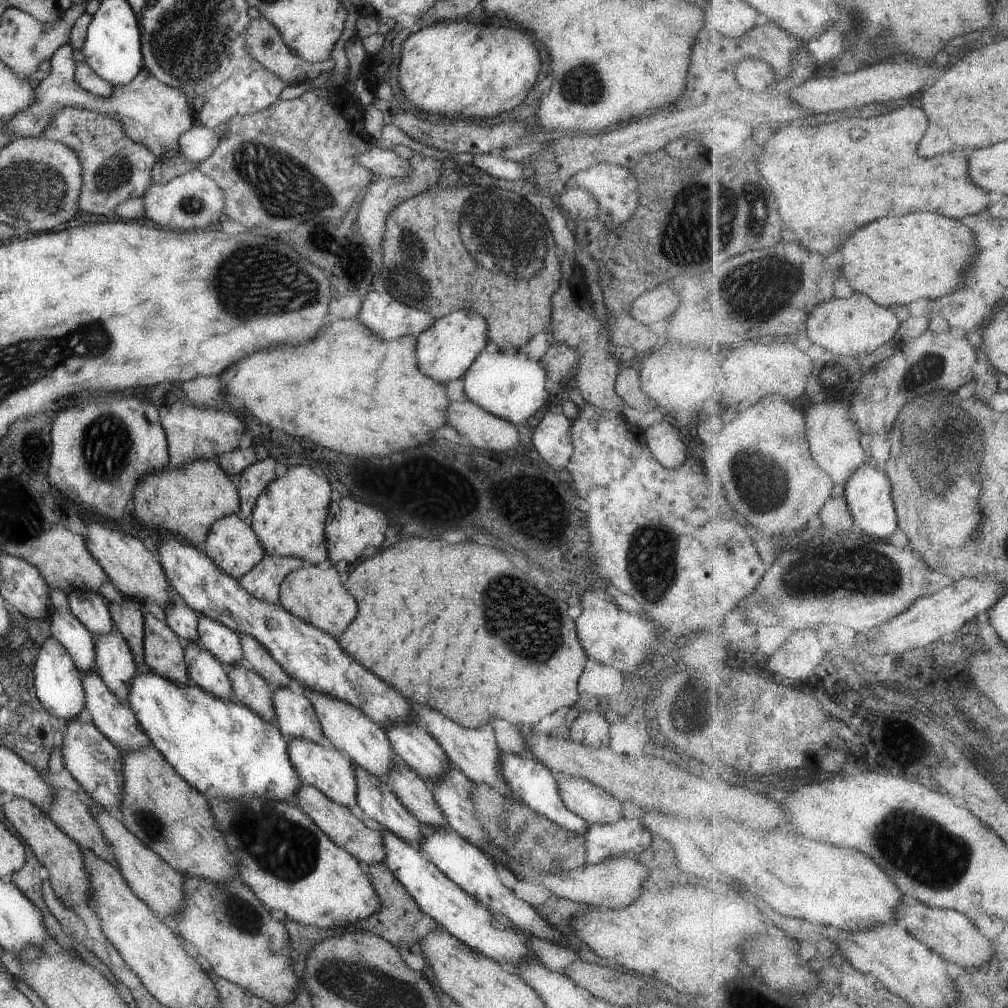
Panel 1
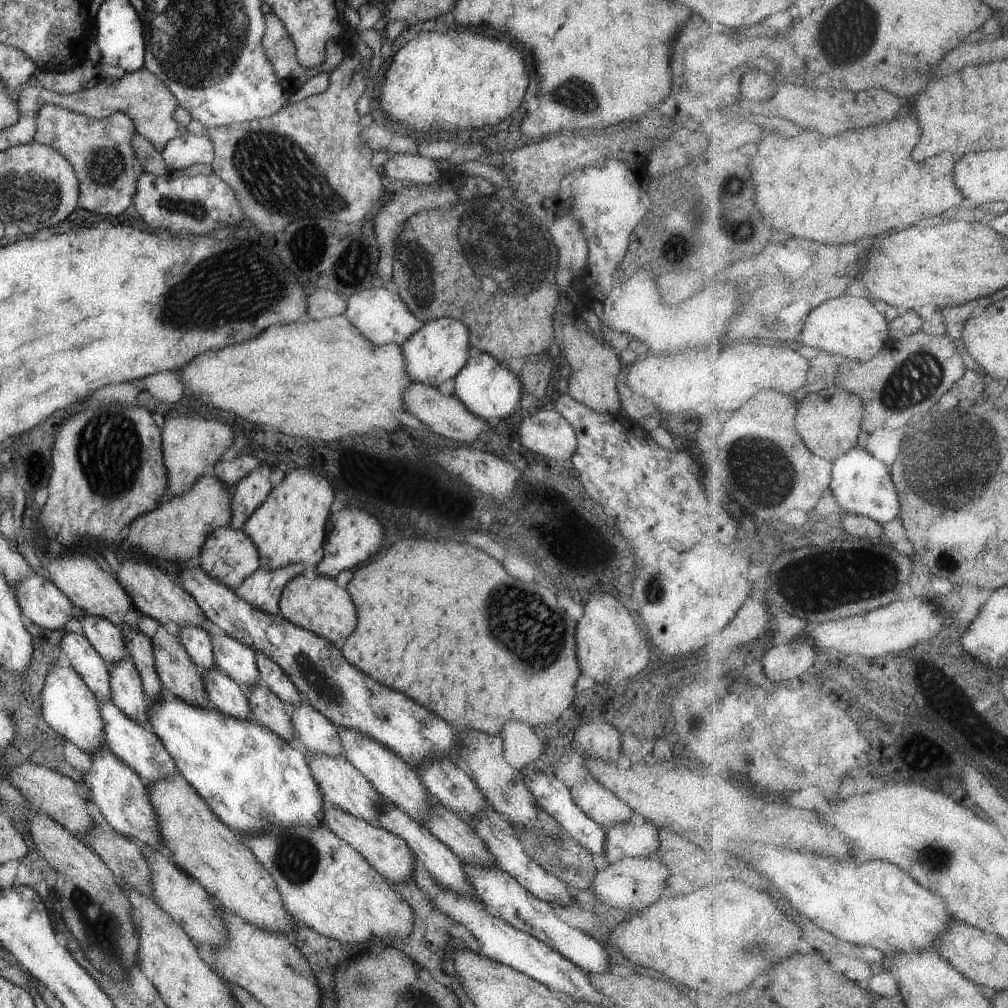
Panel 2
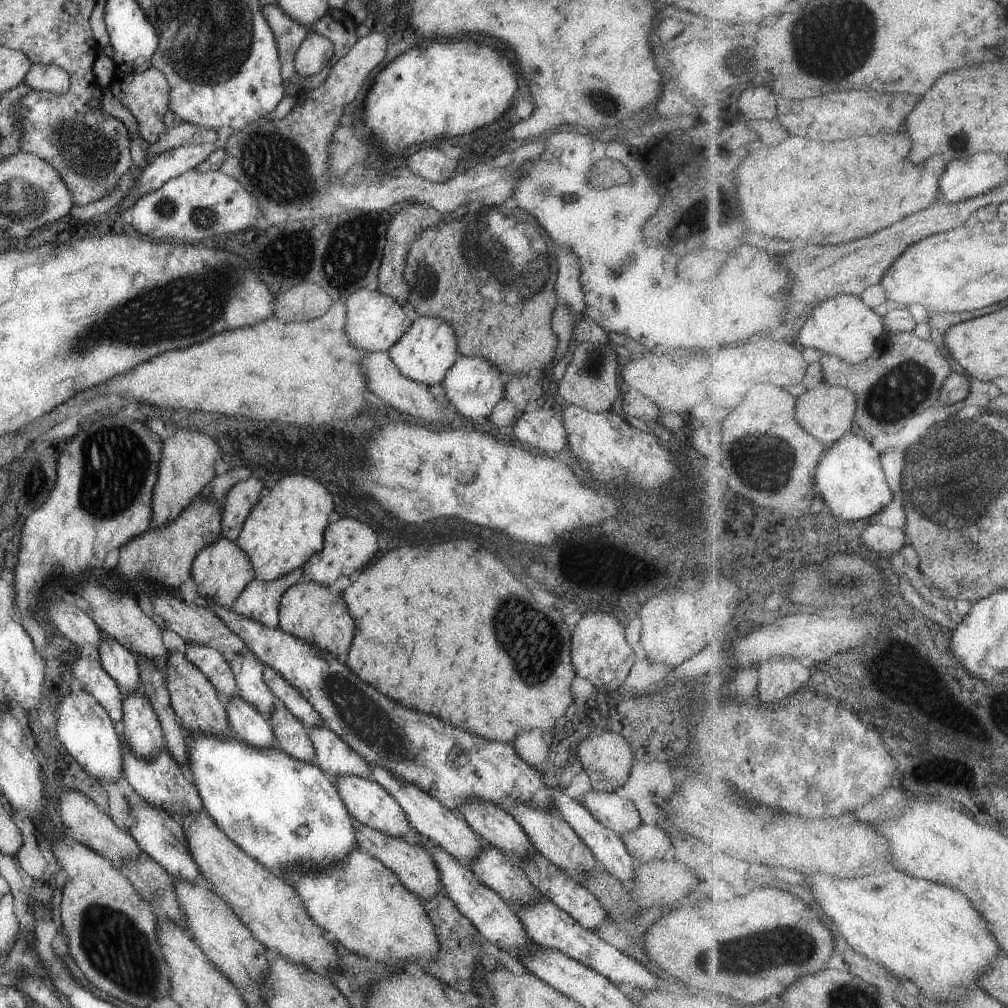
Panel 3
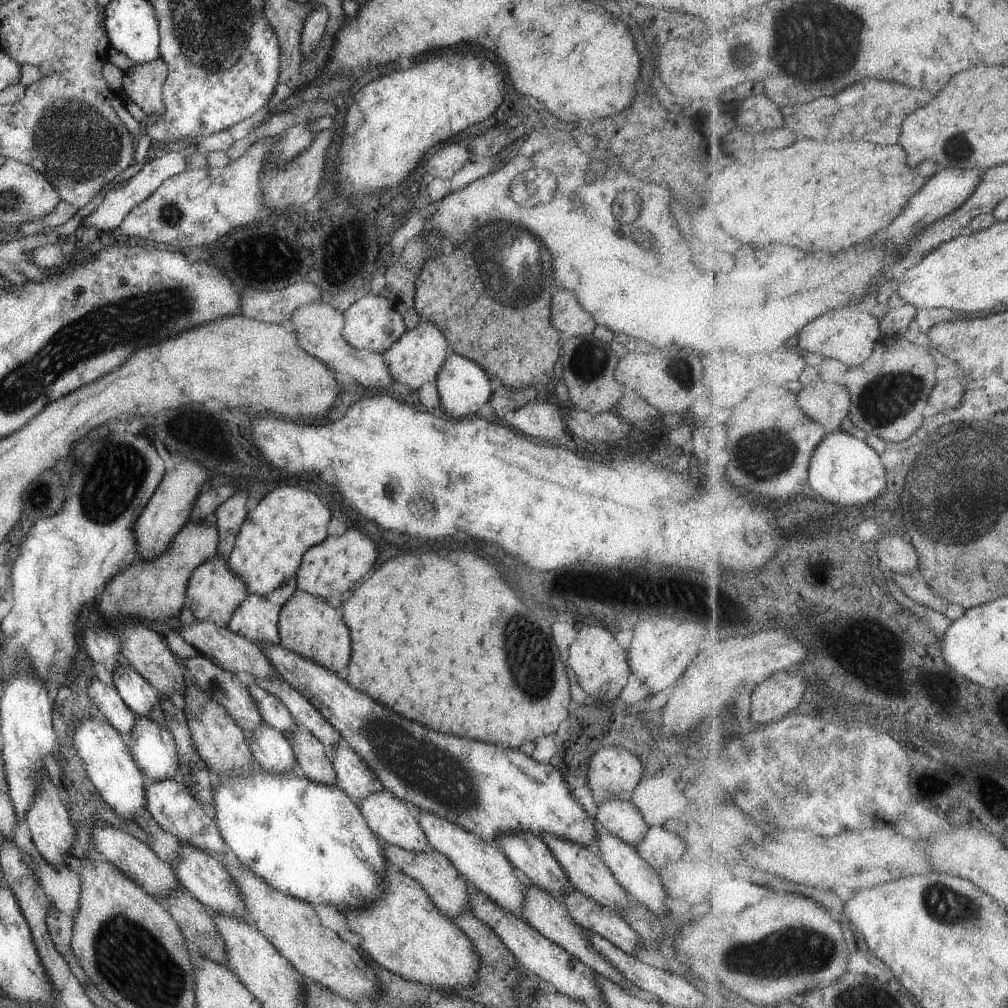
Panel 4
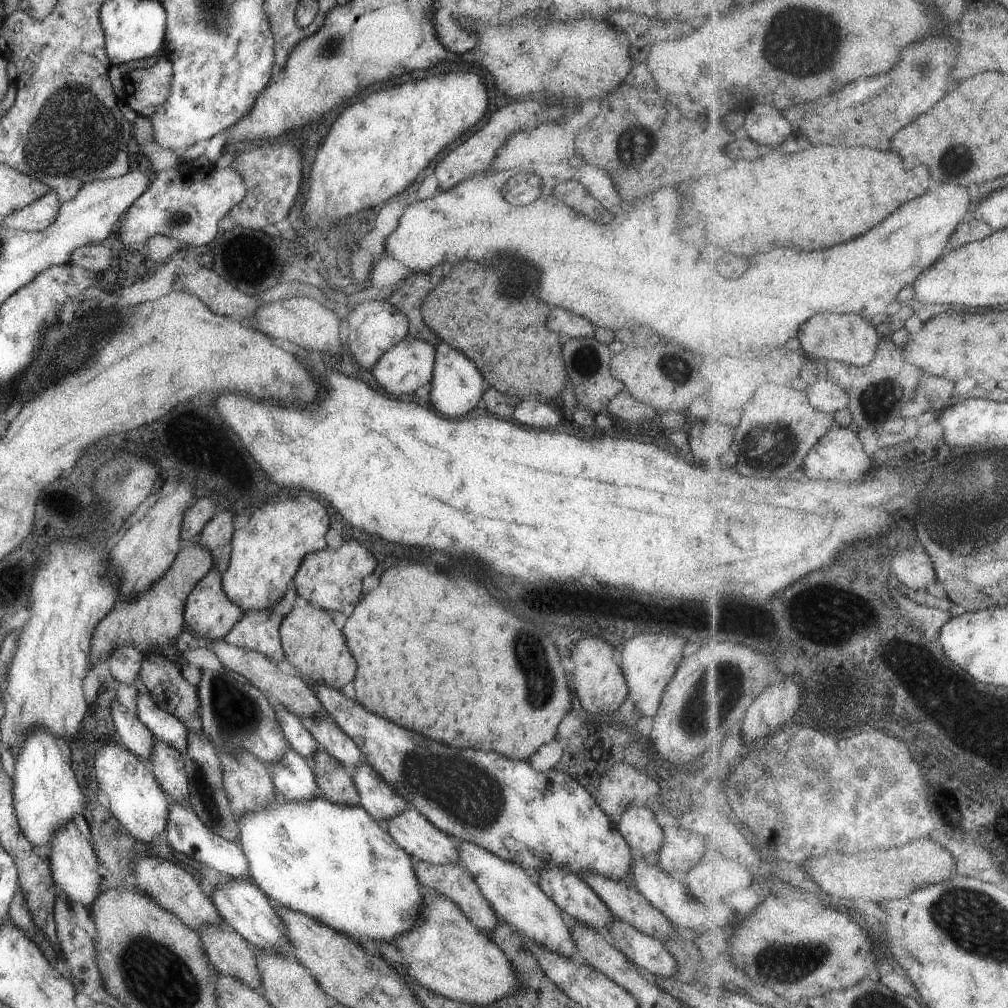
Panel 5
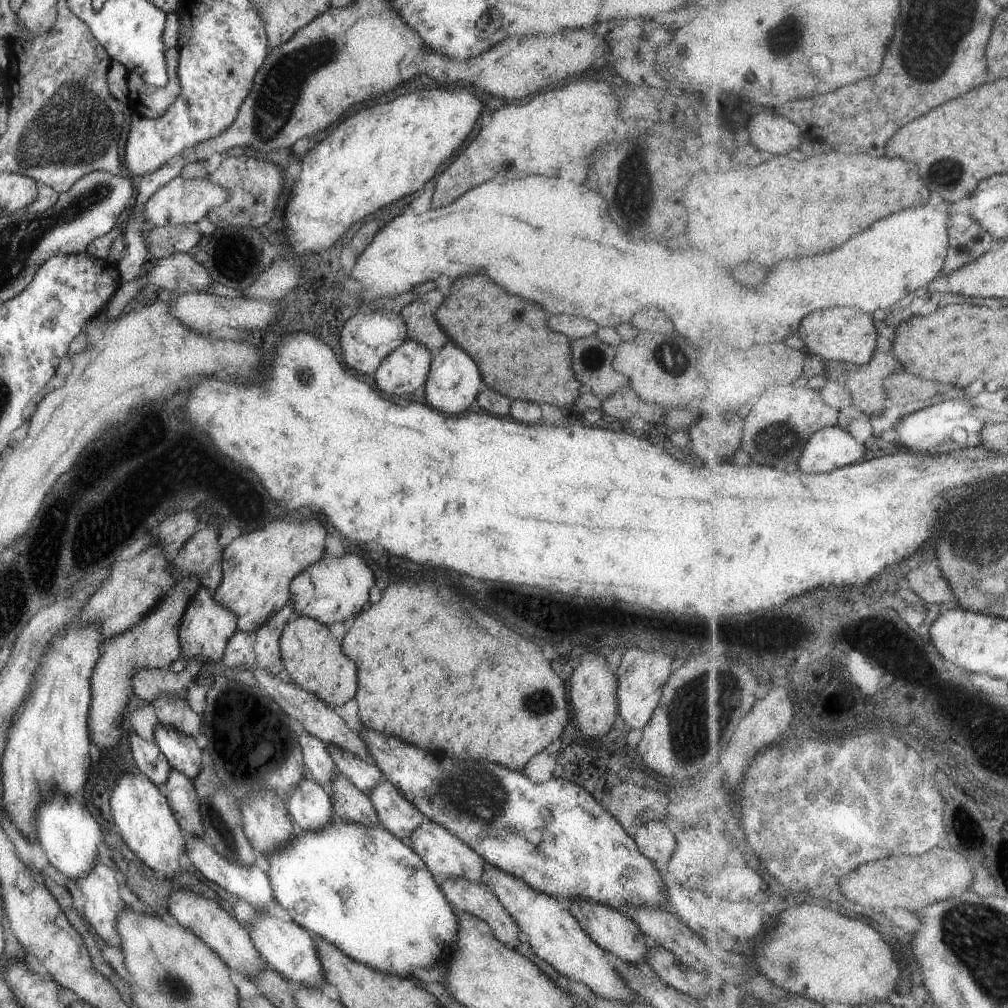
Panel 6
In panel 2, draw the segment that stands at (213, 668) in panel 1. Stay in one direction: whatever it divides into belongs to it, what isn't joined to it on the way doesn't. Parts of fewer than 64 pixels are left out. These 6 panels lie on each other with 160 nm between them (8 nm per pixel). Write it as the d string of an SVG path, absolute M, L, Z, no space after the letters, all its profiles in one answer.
M217 668L201 671L206 698L211 707L228 717L253 722L248 698L240 686Z

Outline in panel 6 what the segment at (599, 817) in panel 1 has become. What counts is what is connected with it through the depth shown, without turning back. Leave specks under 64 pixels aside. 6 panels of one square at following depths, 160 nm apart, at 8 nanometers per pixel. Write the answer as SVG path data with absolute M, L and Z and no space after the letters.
M659 816L647 818L630 832L638 851L651 862L667 862L674 853L676 840Z

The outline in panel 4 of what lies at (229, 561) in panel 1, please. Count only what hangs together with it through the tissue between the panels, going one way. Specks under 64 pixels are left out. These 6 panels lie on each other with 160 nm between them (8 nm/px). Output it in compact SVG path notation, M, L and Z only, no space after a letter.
M215 554L212 558L201 562L199 566L195 566L184 594L189 602L189 610L196 620L227 627L235 608L243 602L248 593L243 578L239 578L237 574L231 574L231 570L227 569L227 560Z

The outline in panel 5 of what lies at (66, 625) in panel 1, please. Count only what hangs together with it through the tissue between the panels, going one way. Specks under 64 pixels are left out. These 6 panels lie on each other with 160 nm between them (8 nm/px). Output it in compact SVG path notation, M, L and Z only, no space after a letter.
M116 700L111 702L111 716L121 745L143 760L150 757L154 743L153 735L146 726Z

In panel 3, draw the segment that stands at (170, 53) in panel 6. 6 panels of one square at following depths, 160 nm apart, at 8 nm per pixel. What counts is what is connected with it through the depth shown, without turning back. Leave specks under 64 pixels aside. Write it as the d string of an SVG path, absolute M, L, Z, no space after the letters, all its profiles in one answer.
M148 67L141 73L116 72L106 90L111 92L111 96L115 98L115 102L119 102L119 106L129 110L135 118L140 138L147 146L157 142L157 138L163 136L163 132L167 132L162 119L169 108L169 86L159 70Z

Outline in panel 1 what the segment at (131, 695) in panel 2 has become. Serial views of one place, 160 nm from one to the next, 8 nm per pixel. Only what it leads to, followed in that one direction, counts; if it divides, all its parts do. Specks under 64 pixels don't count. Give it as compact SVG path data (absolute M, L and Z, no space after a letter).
M115 627L107 634L95 637L94 668L105 686L127 704L128 688L137 672L132 652Z

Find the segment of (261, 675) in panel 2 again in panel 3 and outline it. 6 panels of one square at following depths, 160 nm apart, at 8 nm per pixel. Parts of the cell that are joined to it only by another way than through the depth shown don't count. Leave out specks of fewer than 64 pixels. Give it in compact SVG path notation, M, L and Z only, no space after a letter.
M265 666L262 670L262 678L274 699L287 708L300 722L303 722L305 727L313 728L322 723L307 700L279 672Z

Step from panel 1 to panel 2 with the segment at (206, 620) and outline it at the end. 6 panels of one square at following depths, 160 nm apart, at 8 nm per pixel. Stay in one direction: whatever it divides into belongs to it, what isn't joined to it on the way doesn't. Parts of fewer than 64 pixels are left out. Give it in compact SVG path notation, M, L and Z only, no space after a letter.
M211 634L212 653L217 669L234 680L244 691L245 696L250 687L259 683L258 668L255 660L255 651L242 645L229 635Z

